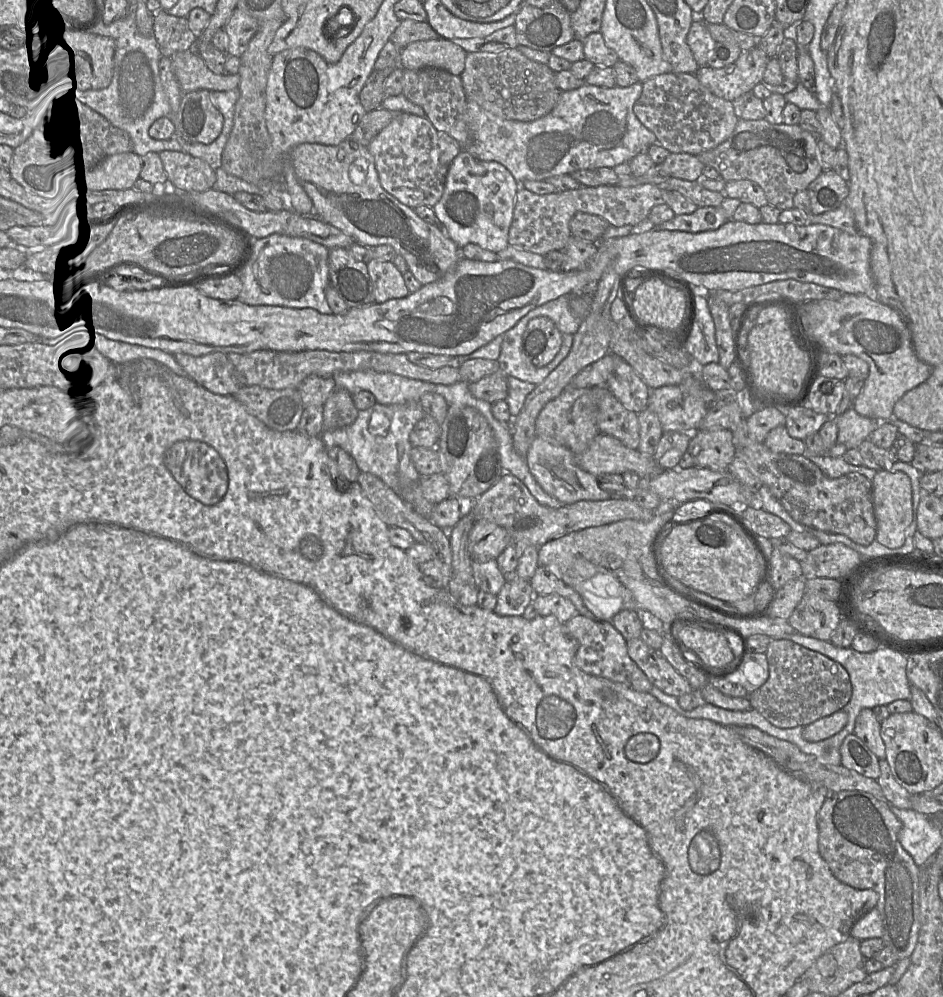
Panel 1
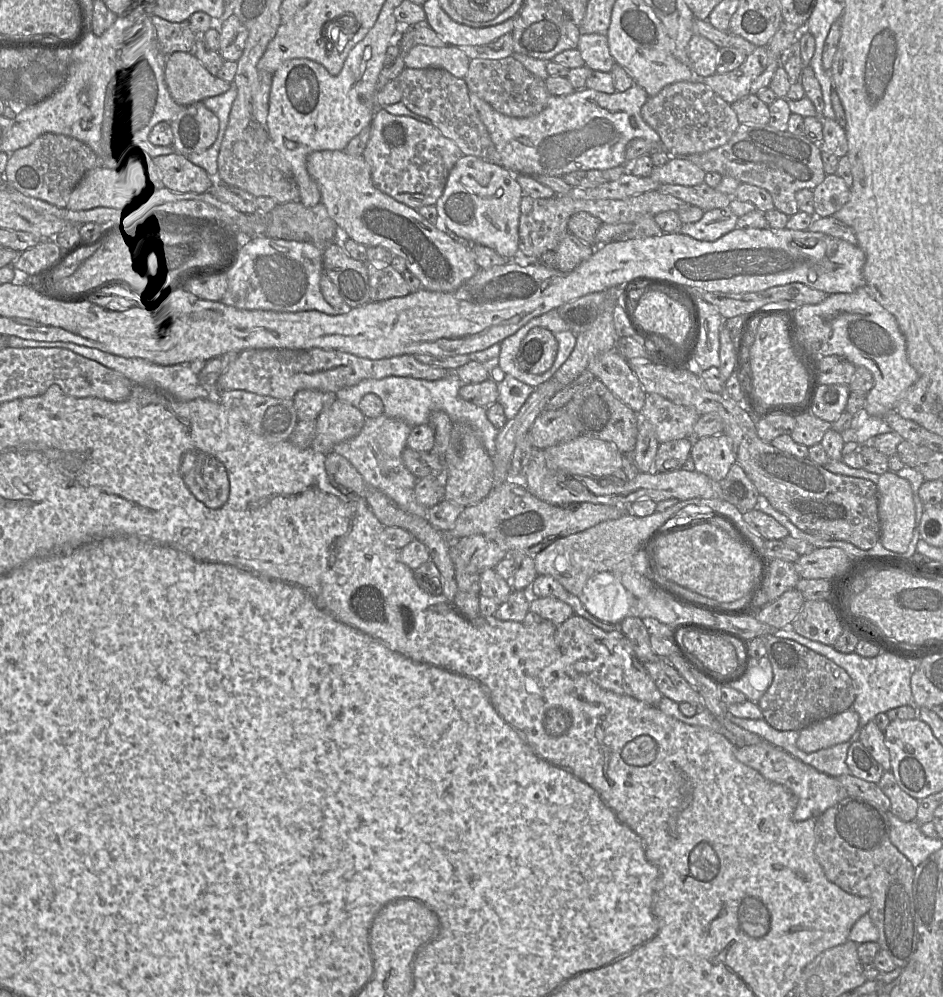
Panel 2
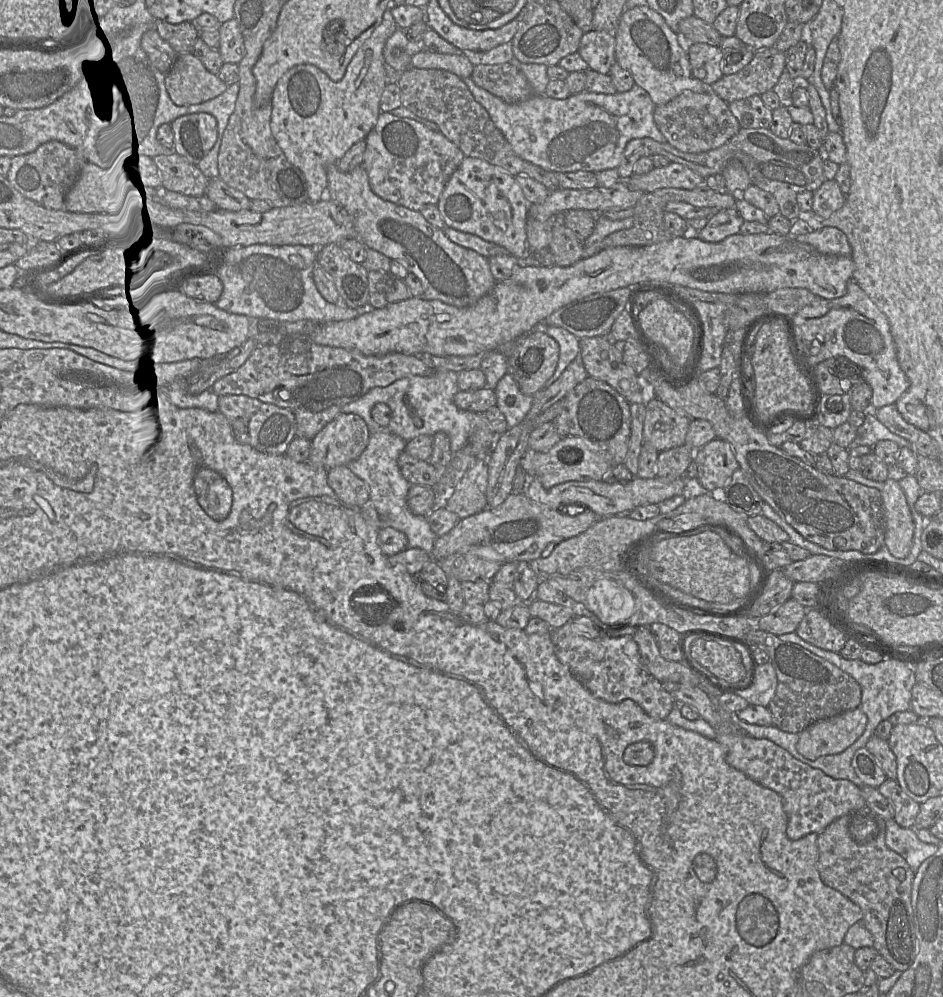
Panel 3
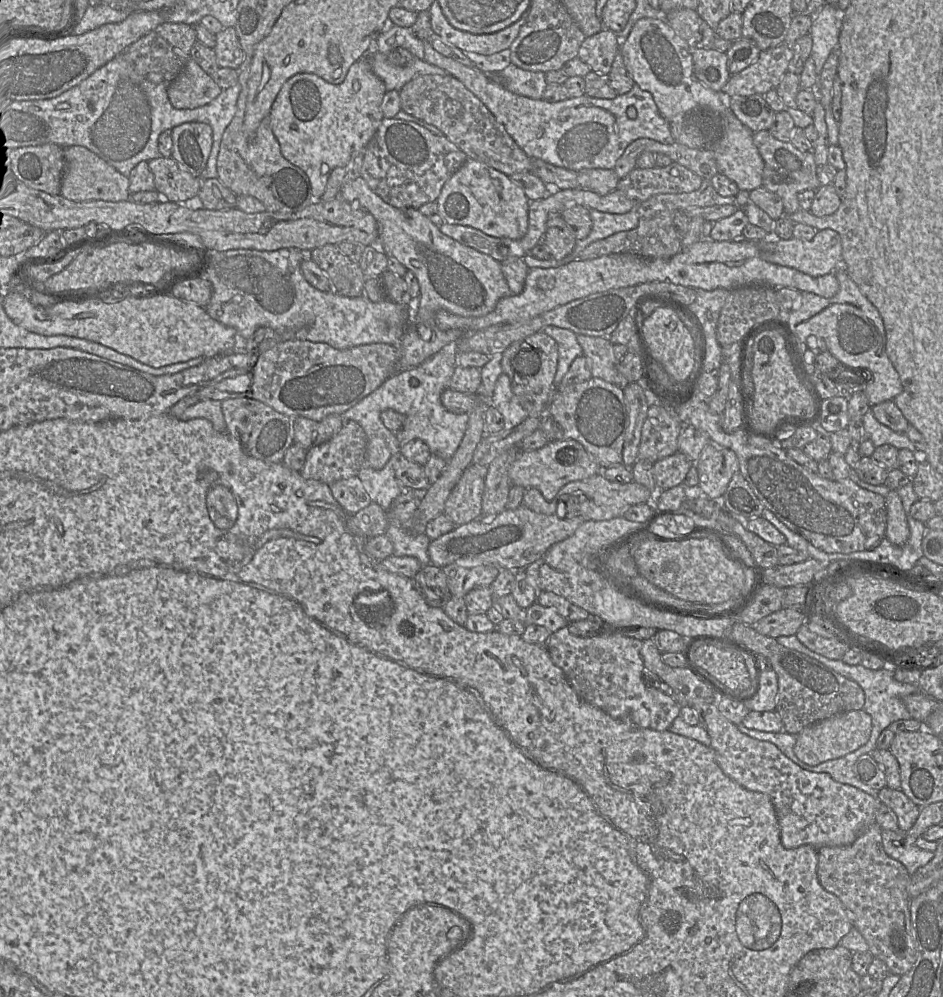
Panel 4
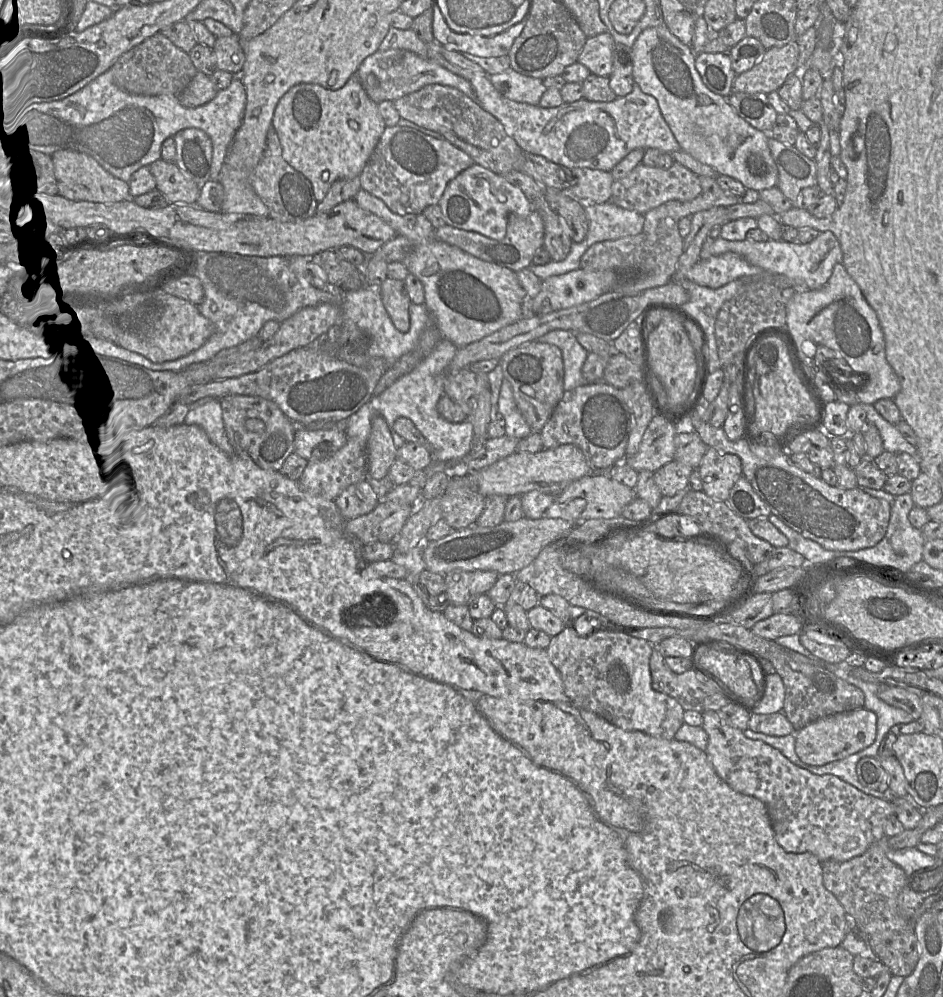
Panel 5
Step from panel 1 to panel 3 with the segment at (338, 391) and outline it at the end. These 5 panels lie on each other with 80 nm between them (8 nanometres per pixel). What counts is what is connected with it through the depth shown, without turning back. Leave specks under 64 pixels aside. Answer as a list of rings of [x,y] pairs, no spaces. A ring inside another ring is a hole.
[[[339,413],[312,439],[308,461],[328,469],[348,465],[365,450],[370,433],[365,421],[352,413]]]

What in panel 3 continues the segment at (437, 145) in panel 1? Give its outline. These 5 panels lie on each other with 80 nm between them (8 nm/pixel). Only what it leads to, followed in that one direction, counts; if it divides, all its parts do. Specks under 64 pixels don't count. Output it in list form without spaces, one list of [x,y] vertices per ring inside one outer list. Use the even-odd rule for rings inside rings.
[[[381,111],[375,127],[365,140],[366,150],[362,166],[368,174],[372,191],[384,200],[415,211],[420,211],[426,205],[438,203],[447,181],[465,157],[463,152],[440,131],[431,130],[420,122],[395,116],[391,112]]]

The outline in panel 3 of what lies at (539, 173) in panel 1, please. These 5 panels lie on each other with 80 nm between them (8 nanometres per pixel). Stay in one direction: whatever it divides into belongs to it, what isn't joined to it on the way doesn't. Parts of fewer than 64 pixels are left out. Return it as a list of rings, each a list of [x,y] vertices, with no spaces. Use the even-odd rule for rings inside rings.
[[[471,77],[464,78],[462,80],[467,85],[474,99],[488,112],[491,120],[493,121],[495,126],[502,132],[502,134],[504,135],[504,137],[506,138],[510,146],[512,147],[513,151],[523,160],[526,160],[546,171],[563,172],[563,173],[577,172],[577,171],[590,171],[590,172],[596,173],[596,172],[607,170],[607,169],[613,169],[619,166],[624,149],[630,140],[636,139],[636,138],[649,137],[658,142],[666,142],[665,137],[660,132],[660,130],[658,129],[654,121],[653,113],[654,113],[654,109],[656,105],[650,98],[650,95],[648,94],[648,92],[644,90],[643,88],[641,88],[640,86],[638,86],[637,84],[634,84],[633,87],[627,92],[623,92],[623,93],[616,92],[615,94],[612,94],[612,95],[583,91],[577,94],[572,94],[566,99],[554,99],[551,97],[547,97],[546,95],[533,95],[531,98],[523,102],[506,103],[505,101],[494,96],[493,94],[486,91],[485,89],[477,86]]]

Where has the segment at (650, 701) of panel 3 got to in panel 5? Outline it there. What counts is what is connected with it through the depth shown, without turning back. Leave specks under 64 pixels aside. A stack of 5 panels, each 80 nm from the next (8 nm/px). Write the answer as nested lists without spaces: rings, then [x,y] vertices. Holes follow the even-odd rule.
[[[577,619],[572,626],[566,626],[559,634],[551,637],[550,644],[546,648],[550,661],[562,677],[564,692],[569,701],[623,730],[640,731],[667,740],[674,739],[676,732],[684,723],[684,709],[677,700],[652,687],[649,662],[653,645],[626,634],[624,629],[589,631],[587,622]]]

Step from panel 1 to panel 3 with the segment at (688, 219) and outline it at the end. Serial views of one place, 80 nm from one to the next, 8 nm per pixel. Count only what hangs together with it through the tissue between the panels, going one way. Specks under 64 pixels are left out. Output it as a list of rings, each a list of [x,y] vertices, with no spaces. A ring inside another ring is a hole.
[[[735,207],[721,209],[708,219],[702,230],[694,234],[705,242],[720,242],[728,236],[738,234],[744,221]]]

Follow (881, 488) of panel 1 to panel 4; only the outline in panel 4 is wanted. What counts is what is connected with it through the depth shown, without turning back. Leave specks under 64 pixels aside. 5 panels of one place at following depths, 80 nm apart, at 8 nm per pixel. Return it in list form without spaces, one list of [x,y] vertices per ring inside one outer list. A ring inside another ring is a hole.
[[[890,490],[885,497],[887,528],[885,537],[895,546],[903,546],[910,536],[910,528],[897,490]]]

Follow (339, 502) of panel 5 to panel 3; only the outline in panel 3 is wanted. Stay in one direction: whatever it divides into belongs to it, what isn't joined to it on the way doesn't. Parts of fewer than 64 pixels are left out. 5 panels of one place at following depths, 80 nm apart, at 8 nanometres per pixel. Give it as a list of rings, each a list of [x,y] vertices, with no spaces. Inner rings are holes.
[[[346,465],[328,469],[327,481],[345,504],[361,508],[370,500],[368,485]]]

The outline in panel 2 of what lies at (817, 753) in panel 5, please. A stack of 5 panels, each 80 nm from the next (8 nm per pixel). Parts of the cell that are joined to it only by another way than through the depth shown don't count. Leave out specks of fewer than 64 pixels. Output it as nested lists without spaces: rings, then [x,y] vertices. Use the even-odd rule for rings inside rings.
[[[852,708],[819,720],[800,730],[797,746],[806,753],[848,741],[859,725],[859,715]]]

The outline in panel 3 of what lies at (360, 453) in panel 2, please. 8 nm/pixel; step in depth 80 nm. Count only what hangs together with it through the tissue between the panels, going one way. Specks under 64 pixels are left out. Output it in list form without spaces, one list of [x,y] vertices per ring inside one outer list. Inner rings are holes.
[[[387,427],[371,433],[362,454],[347,466],[361,478],[369,488],[369,502],[376,508],[383,527],[392,527],[405,534],[407,548],[420,548],[432,554],[437,535],[432,531],[428,518],[413,514],[407,504],[407,494],[411,483],[400,472],[398,457],[404,451],[407,441],[393,434]]]

